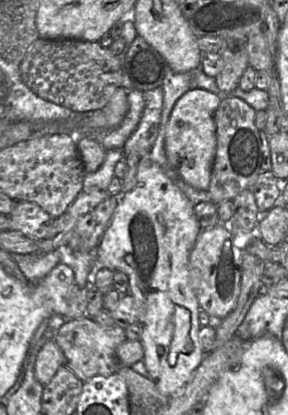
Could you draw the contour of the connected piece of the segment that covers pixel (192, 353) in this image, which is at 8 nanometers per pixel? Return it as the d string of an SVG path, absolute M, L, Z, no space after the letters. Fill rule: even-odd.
M152 161L149 165L147 165L146 162L140 162L137 167L135 187L129 192L119 196L118 205L101 239L98 247L97 258L92 265L92 271L90 272L92 276L95 276L99 270L106 268L112 271L122 271L128 276L131 294L135 298L135 302L137 304L140 315L140 324L142 326L141 342L144 347L143 361L150 374L150 378L155 381L158 389L167 396L172 396L188 383L192 374L198 368L205 355L199 338L199 332L201 329L199 322L200 305L192 288L192 278L189 263L191 250L202 231L200 224L194 214L194 205L195 204L191 202L188 197L170 180L165 171L158 164L153 163Z

